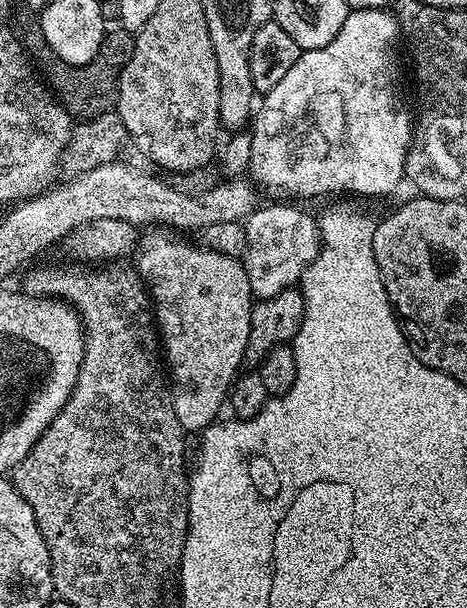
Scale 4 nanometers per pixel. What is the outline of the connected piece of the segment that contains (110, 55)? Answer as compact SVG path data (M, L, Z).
M31 24L24 34L21 34L21 42L29 55L30 61L37 67L42 81L48 90L55 96L56 102L71 106L76 113L98 113L111 106L111 82L115 82L115 74L119 74L119 66L133 56L135 47L134 37L122 28L115 28L112 32L104 33L101 48L97 48L97 56L89 60L89 64L69 64L49 48L49 44L43 35L43 29L38 24Z

